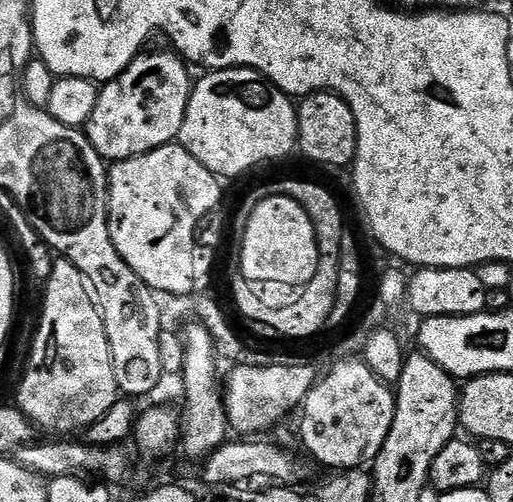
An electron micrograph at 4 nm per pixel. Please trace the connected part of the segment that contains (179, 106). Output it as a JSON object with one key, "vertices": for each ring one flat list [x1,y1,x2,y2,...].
{"vertices":[[169,53,139,54,124,72,99,89,96,109,86,122,84,133,107,163,144,156,177,139,190,99,192,70,177,53]]}

